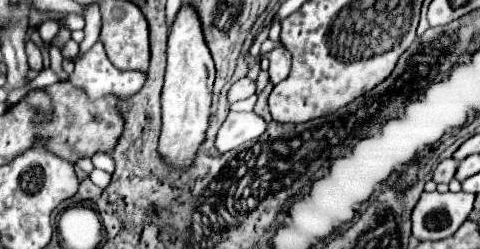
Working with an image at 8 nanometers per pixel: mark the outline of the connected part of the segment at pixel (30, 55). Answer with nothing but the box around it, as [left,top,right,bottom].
[25,41,43,71]

